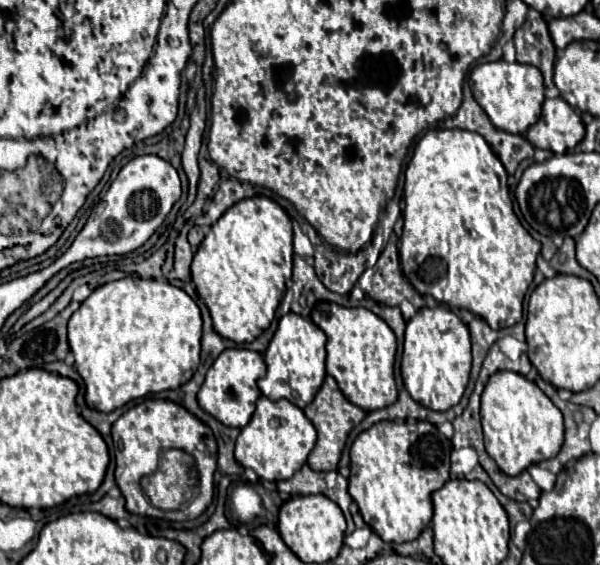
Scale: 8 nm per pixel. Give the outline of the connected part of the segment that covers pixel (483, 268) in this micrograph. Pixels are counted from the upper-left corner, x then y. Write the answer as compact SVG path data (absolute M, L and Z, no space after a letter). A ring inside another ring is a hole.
M433 129L429 133L425 133L415 151L413 157L405 169L405 211L403 211L403 235L401 235L401 243L399 243L399 257L401 257L401 269L405 273L405 277L411 281L411 285L421 293L421 295L433 295L433 283L437 283L443 291L443 303L449 307L463 307L469 309L471 313L479 315L481 319L485 319L489 323L489 327L493 329L505 329L505 327L513 327L515 323L521 321L521 311L523 311L523 297L527 293L529 283L533 281L533 273L535 273L535 259L541 251L541 243L535 241L527 229L519 223L515 211L513 211L513 203L511 203L511 195L509 195L509 187L507 187L507 171L501 163L501 159L497 159L497 155L493 155L493 149L485 143L485 139L473 131L465 131L465 129Z

